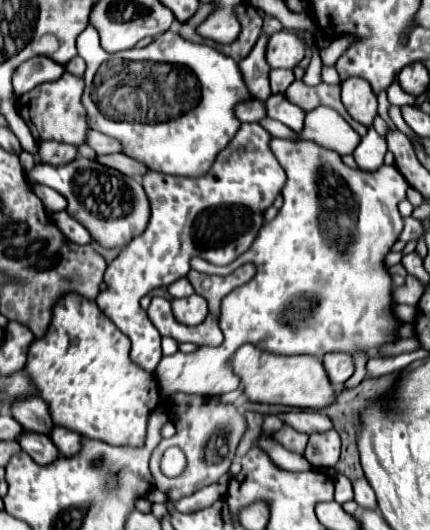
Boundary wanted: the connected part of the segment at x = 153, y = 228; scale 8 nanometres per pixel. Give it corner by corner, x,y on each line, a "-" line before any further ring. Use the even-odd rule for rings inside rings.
243,123
231,143
219,151
215,163
203,177
175,177
155,171
147,171
147,175
143,175
143,189
151,203
151,219
147,223
147,229
141,235
133,237
109,263
105,271
107,291
101,291
97,299
99,309
115,323
121,333
131,339
131,361
141,369
155,373
161,361
161,335
140,306
141,297
151,289
163,285
167,287
173,281
185,277
189,273
189,261
193,257
201,257
213,265
231,263
235,257
247,251
247,247
251,247
255,235
259,233
259,225
263,225
263,211
273,203
275,195
285,183
285,171
271,153
269,141
271,135
259,123

